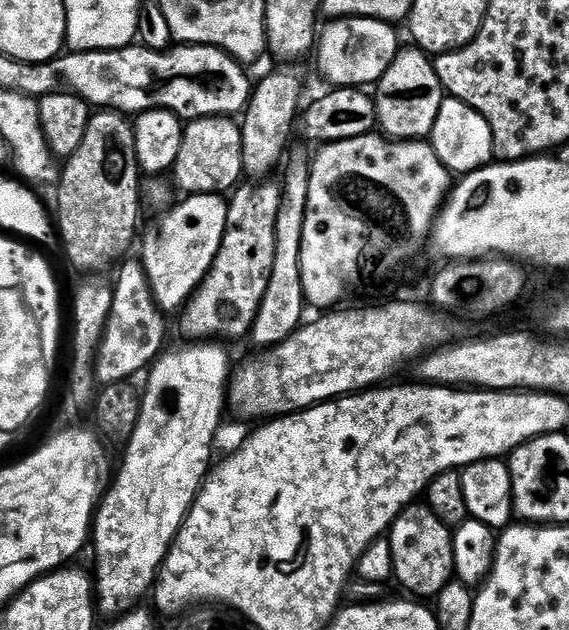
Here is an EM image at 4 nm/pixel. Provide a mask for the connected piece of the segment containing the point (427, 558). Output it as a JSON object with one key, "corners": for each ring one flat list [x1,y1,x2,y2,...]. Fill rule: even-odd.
{"corners":[[408,505,389,526,387,540,391,543,396,584,401,584,409,592,406,594,417,599,433,599,443,591,443,587,447,587,450,581,454,580,453,534,450,526,444,525,429,510,428,505]]}

